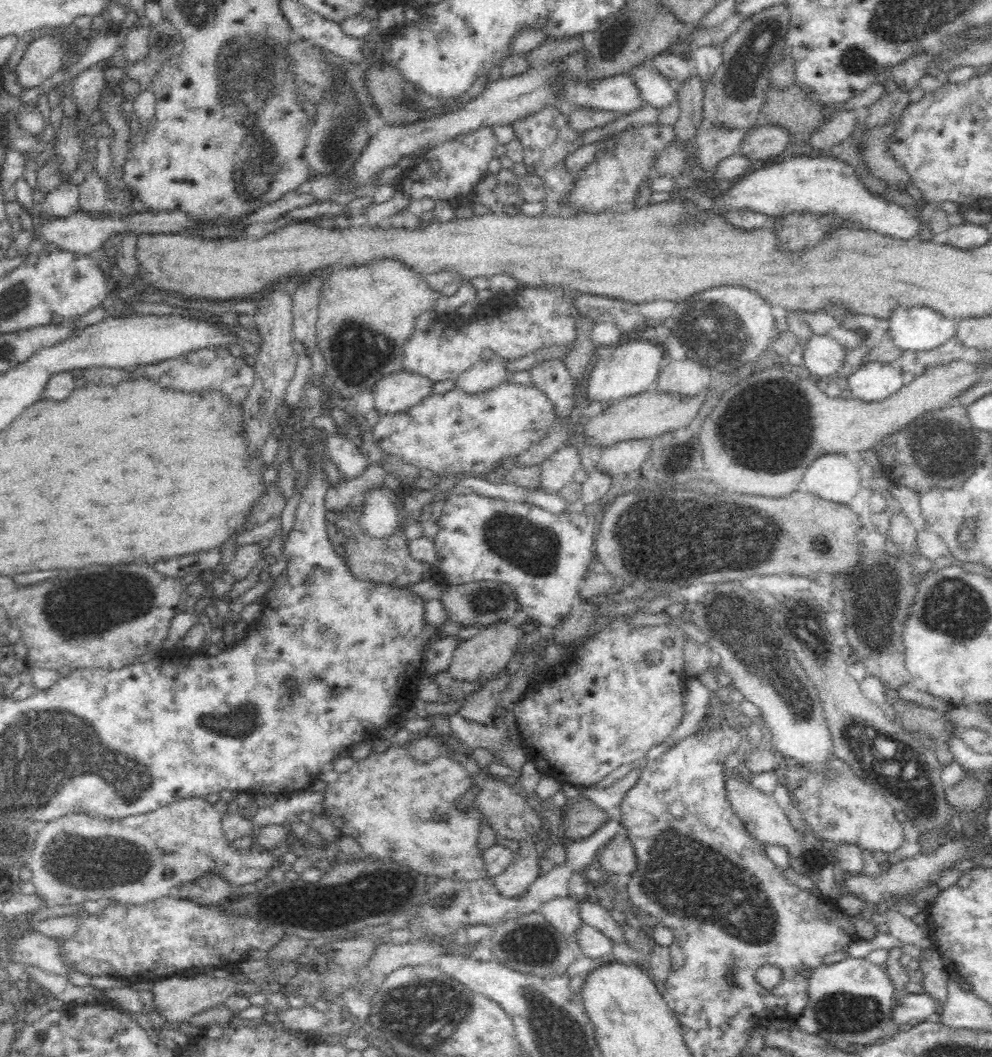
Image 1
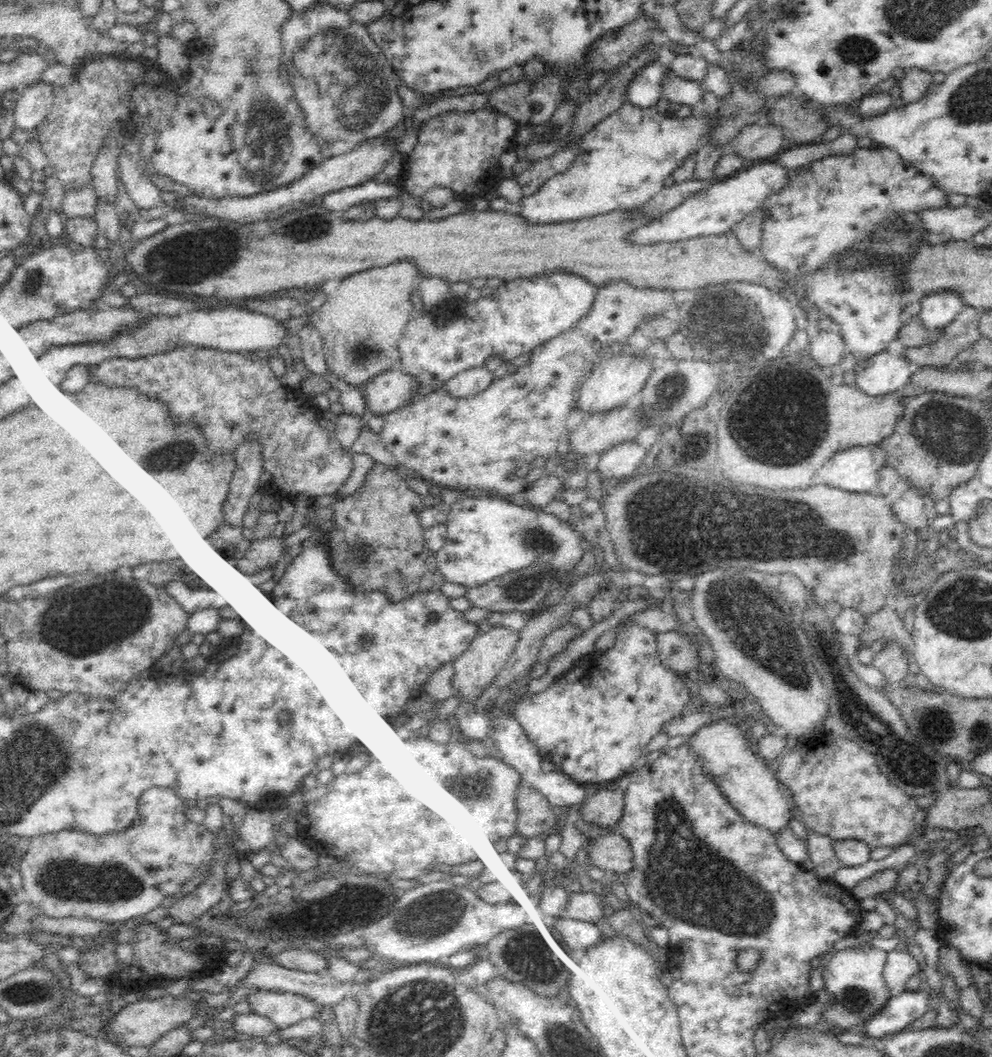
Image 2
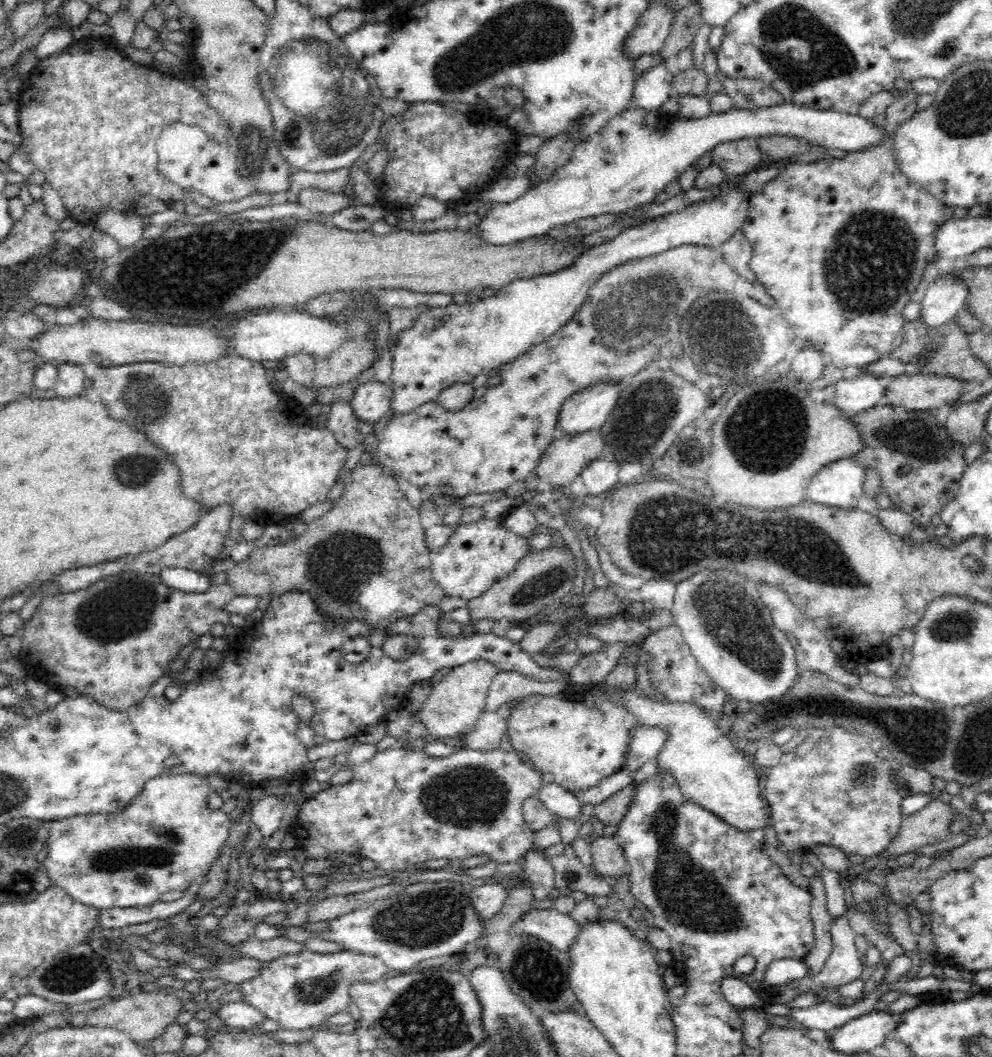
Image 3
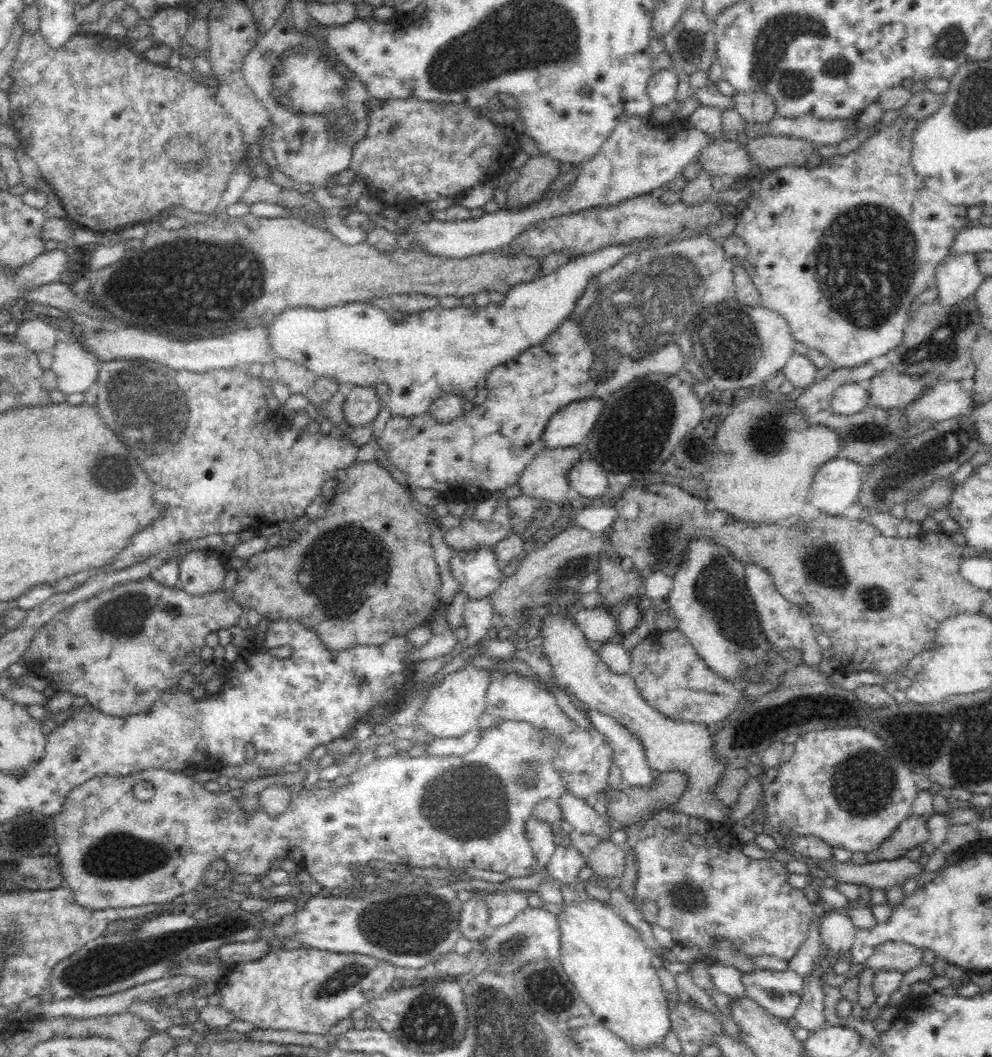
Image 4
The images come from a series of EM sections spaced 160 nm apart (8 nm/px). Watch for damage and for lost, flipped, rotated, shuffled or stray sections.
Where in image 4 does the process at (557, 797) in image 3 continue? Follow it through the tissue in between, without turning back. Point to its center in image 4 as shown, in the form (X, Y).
(585, 819)

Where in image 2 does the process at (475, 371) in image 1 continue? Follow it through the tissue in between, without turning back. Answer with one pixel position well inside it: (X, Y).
(467, 384)

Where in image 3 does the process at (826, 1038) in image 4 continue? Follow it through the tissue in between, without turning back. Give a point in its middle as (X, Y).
(863, 1035)

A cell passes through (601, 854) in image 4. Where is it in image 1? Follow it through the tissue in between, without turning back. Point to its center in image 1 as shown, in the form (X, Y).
(617, 856)

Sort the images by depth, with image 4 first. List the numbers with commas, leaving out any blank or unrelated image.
4, 3, 2, 1

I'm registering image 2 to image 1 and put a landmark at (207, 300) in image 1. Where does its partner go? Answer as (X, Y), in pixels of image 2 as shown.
(215, 293)

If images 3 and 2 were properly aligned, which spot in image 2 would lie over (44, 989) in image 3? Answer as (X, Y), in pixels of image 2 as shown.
(26, 1005)

